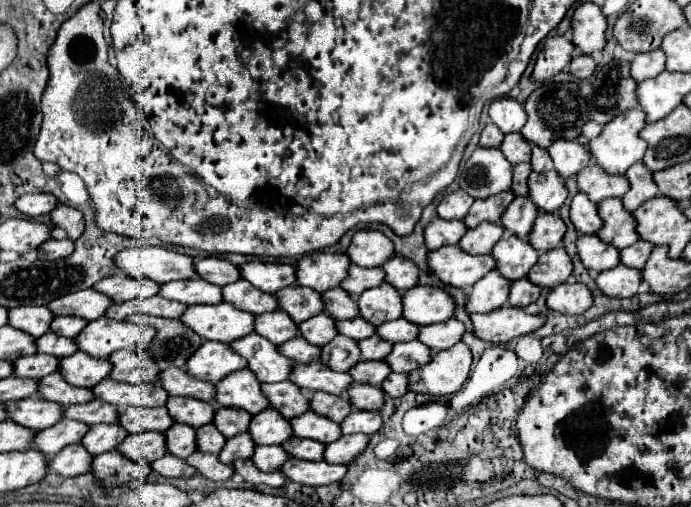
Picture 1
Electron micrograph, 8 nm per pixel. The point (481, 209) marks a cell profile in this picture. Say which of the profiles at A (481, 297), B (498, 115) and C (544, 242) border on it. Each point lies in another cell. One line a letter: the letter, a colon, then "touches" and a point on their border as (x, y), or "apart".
A: apart
B: apart
C: apart

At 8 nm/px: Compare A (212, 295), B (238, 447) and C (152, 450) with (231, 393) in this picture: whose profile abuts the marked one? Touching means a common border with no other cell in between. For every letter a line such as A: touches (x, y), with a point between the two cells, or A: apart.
A: apart
B: apart
C: apart

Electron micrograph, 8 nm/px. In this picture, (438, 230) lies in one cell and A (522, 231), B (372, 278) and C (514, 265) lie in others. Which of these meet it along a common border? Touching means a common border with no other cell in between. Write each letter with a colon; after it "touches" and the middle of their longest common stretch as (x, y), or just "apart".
A: apart
B: apart
C: apart

